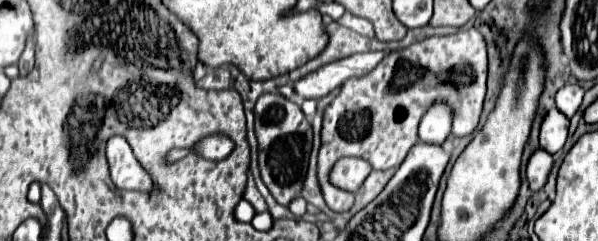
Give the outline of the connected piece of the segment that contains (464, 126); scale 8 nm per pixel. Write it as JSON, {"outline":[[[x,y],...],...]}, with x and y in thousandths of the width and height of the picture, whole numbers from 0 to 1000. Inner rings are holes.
{"outline":[[[796,116],[769,124],[753,149],[722,149],[709,158],[702,174],[686,183],[676,207],[652,216],[622,299],[602,324],[585,324],[572,349],[565,398],[552,423],[552,440],[542,456],[538,490],[538,606],[532,631],[532,747],[535,780],[542,805],[542,830],[548,863],[559,880],[579,880],[592,846],[592,805],[575,797],[559,780],[548,755],[548,722],[565,656],[575,647],[599,647],[619,672],[625,705],[649,705],[649,697],[666,697],[672,664],[679,656],[682,622],[699,589],[699,527],[706,481],[712,473],[716,440],[729,415],[746,415],[759,440],[766,440],[766,506],[769,506],[769,548],[766,564],[789,556],[803,506],[806,473],[806,432],[813,398],[813,299],[816,299],[816,249],[813,249],[813,174],[809,149]]]}

